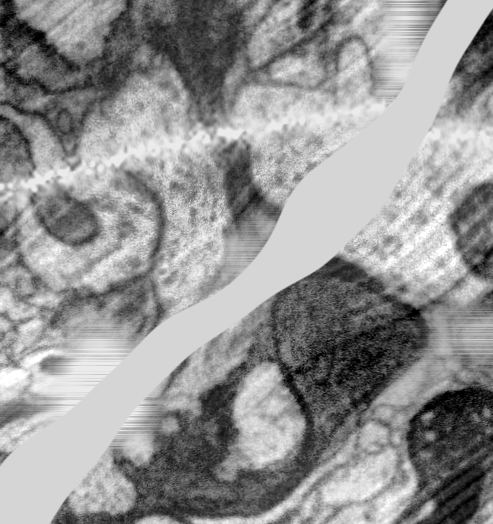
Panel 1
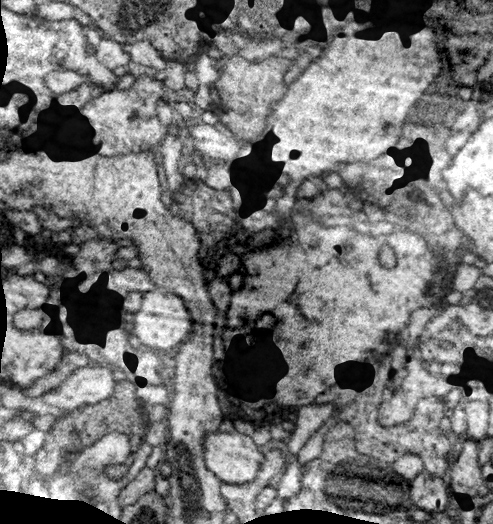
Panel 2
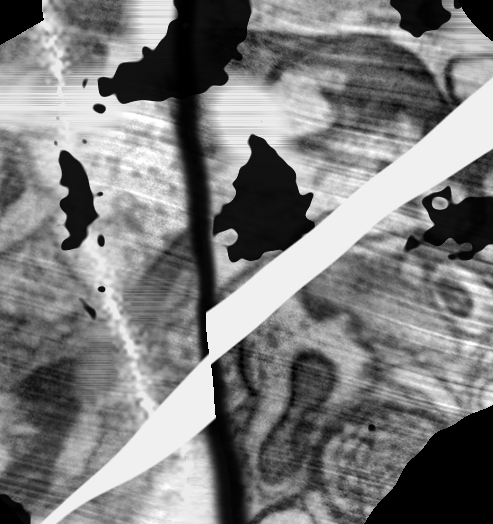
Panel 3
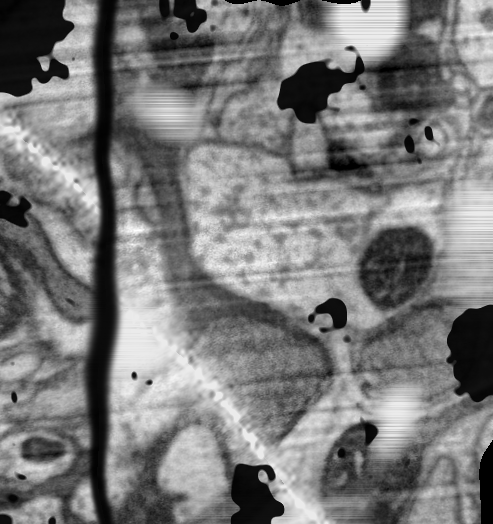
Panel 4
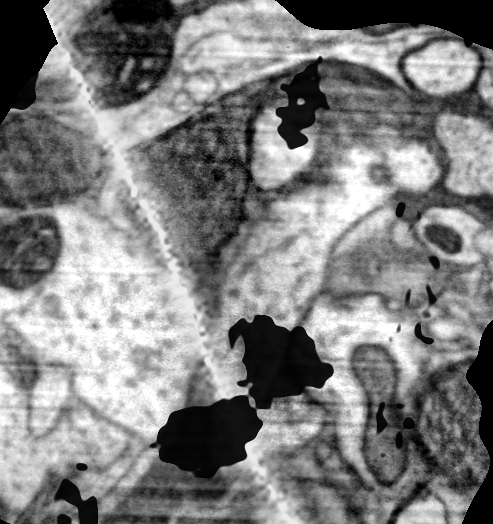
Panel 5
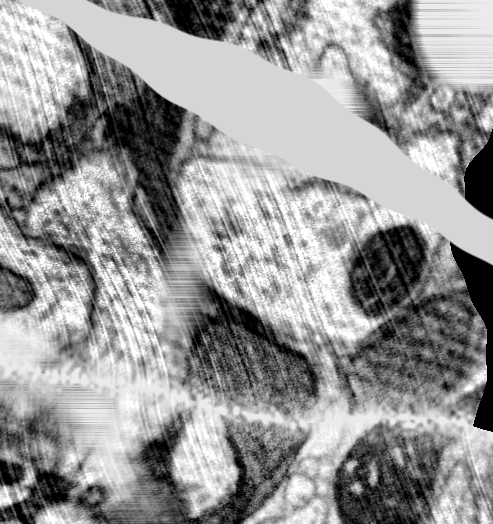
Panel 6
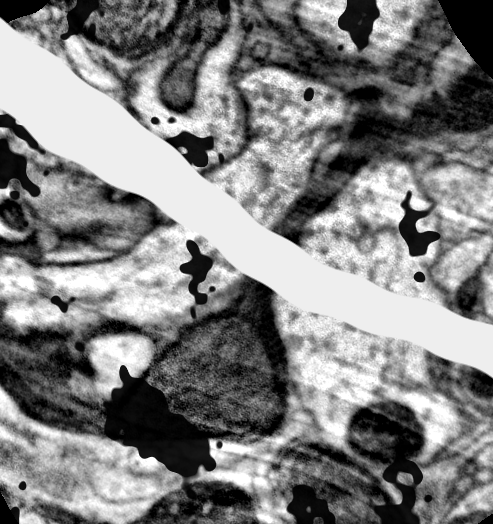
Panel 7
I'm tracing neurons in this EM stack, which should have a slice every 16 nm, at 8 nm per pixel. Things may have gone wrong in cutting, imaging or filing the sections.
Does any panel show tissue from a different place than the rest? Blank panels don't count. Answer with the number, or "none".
2

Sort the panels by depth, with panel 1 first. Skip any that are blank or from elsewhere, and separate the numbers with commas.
1, 6, 5, 4, 3, 7

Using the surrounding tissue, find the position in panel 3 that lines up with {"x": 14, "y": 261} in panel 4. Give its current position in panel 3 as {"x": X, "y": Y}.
{"x": 315, "y": 439}

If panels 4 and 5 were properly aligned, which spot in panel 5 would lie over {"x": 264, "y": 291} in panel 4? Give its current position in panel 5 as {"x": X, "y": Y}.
{"x": 152, "y": 279}

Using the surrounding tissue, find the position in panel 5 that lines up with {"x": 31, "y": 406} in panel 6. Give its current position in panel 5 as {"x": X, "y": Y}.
{"x": 406, "y": 274}

